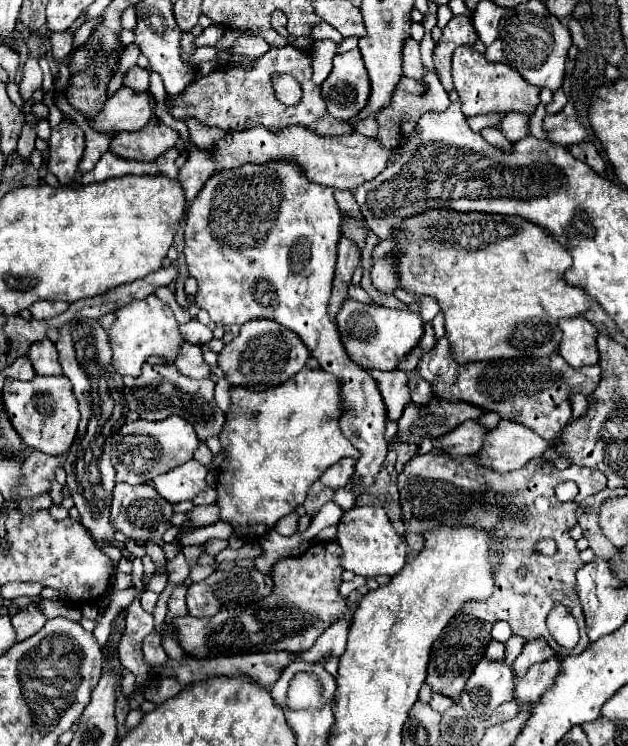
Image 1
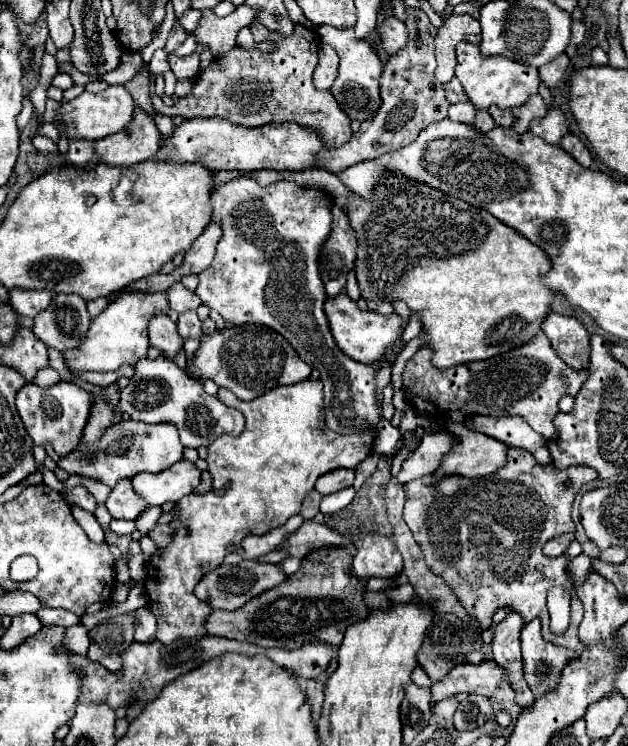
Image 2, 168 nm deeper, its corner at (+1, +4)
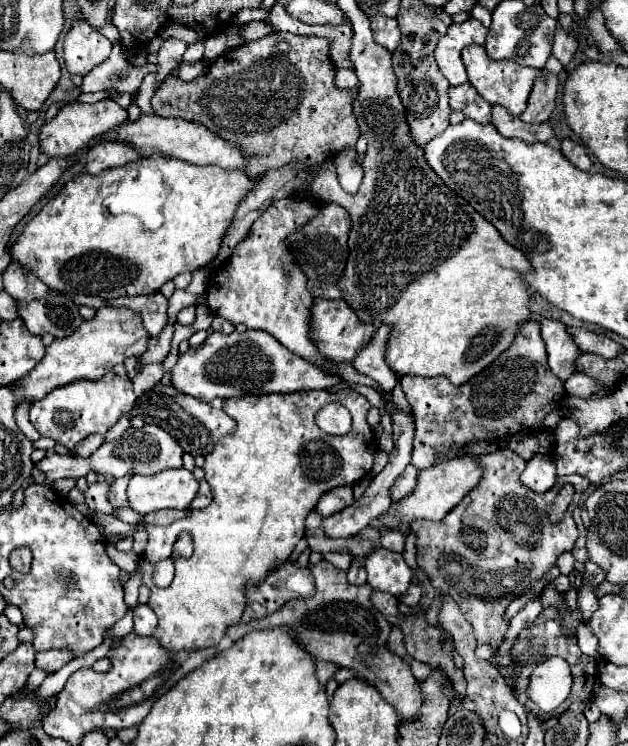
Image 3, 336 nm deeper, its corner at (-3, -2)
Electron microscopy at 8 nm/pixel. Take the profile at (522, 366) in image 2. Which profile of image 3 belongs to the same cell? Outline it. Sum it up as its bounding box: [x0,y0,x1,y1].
[400,320,566,470]

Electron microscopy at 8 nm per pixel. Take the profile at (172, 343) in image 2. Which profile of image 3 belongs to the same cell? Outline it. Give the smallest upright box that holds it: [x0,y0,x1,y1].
[108,292,168,336]

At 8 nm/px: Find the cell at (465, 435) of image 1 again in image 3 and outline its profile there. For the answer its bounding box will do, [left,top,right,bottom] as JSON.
[390,464,420,502]

